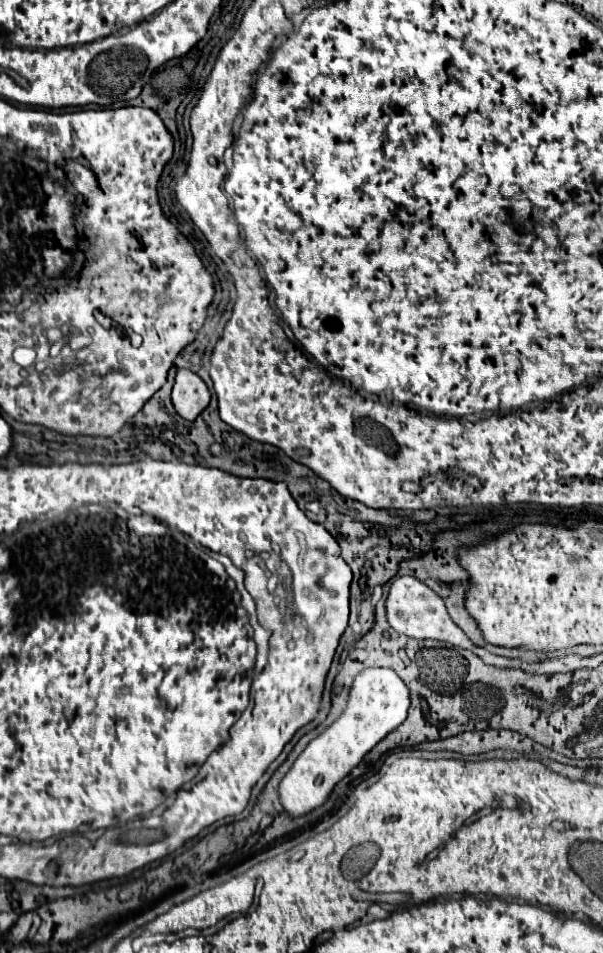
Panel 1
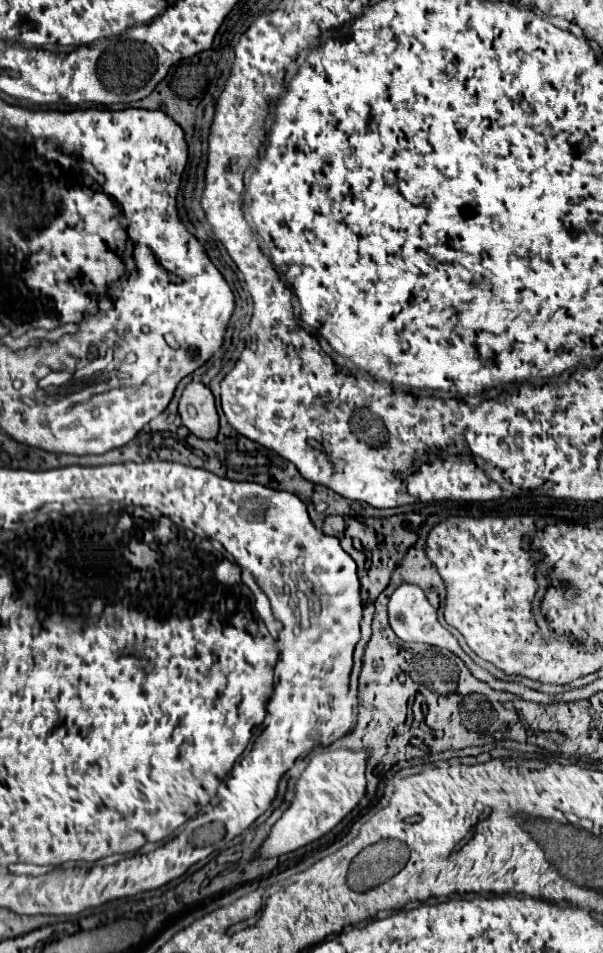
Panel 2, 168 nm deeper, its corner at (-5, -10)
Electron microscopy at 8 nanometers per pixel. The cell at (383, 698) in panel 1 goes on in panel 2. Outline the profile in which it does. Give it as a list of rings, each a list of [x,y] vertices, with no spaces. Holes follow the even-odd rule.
[[[336,749],[328,753],[318,753],[310,759],[304,773],[298,777],[294,801],[284,811],[284,815],[272,827],[268,839],[264,841],[260,855],[274,857],[290,853],[306,843],[320,839],[332,827],[336,827],[364,797],[366,791],[366,761],[370,749]]]

